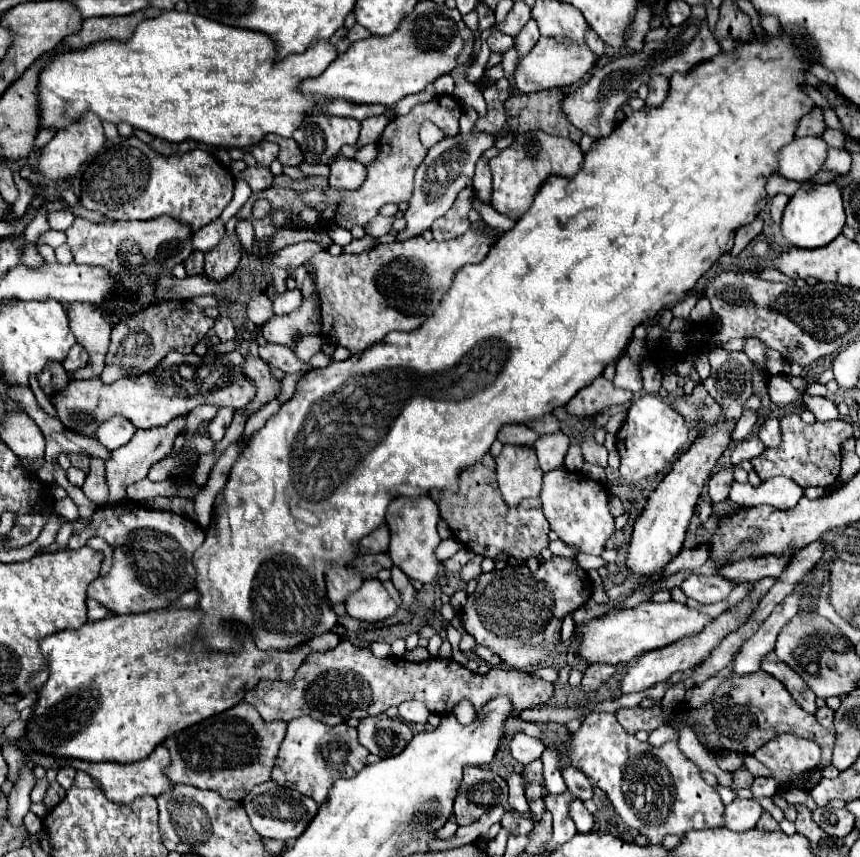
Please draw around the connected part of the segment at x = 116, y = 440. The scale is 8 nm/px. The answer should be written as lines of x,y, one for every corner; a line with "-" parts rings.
111,417
107,421
103,421
103,425
97,429
97,439
109,449
115,451
123,445
127,445
131,441
131,437
135,435
135,425
131,425
131,421
127,421
127,417

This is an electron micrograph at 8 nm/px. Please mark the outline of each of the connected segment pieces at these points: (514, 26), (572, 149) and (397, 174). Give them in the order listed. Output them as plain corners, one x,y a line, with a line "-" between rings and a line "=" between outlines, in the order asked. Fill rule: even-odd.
515,3
515,5
513,5
513,9
509,11
507,21
505,21
503,25
499,25
499,23
494,25
496,29
507,33
507,35
511,35
511,37
517,37
519,31
525,27
525,23
527,23
529,17
531,17
531,9
527,9
525,3
=
529,131
515,135
513,143
489,161
493,175
493,197
491,205
497,213
519,219
531,205
537,189
549,175
563,175
571,179
583,163
583,153
577,143
563,137
553,137
543,131
=
439,95
435,99
431,99
429,103
419,103
415,105
407,115
399,115
395,117
383,131
381,135
381,141
379,141
379,153
377,153
377,159
367,165
367,179
365,183
359,187
359,189
353,189
353,191
347,191
347,189
331,189
329,185
325,187
309,187
305,191
293,191
293,189
281,189
281,187
269,187
265,191
259,191
259,193
253,193
249,197
249,201
239,209
239,213
235,215
237,221
239,219
245,219
245,221
251,221
253,223
253,229
255,229
255,239
259,243
259,249
263,253
269,251
271,247
271,241
275,237
275,233
279,229
301,229
305,227
303,219
301,219
301,211
303,209
317,209
321,205
327,205
329,207
335,207
337,213
345,213
345,219
347,219
347,225
353,227
353,225
361,225
365,227
373,217
379,215
379,209
385,205
385,203
403,203
403,201
409,201
411,199
411,193
413,193
413,175
415,175
415,169
421,165
423,157
427,155
427,149
421,145
419,141
419,127
425,119
433,119
435,125
439,125
449,137
457,135
459,133
459,117
463,113
463,107
457,99
453,99
451,95
-
257,199
269,199
273,211
279,211
279,209
285,209
287,213
287,219
281,227
275,227
273,219
271,217
265,217
265,219
253,219
251,217
251,207

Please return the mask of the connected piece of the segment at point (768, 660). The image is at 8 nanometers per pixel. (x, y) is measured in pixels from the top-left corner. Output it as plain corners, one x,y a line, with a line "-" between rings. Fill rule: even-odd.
769,653
767,657
763,657
763,671
773,675
775,679
779,679
787,691
793,695
793,699
807,711
807,713
815,713
817,705
815,705
815,693
807,687
807,683
799,677
799,673
795,673
789,665
785,665
783,661
779,661
779,657
775,653

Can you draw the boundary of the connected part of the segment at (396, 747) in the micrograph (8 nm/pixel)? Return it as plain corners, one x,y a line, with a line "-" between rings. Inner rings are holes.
385,713
361,719
357,731
359,731
359,743
367,747
369,753
381,759
401,753
413,737
413,731
403,721
391,719

